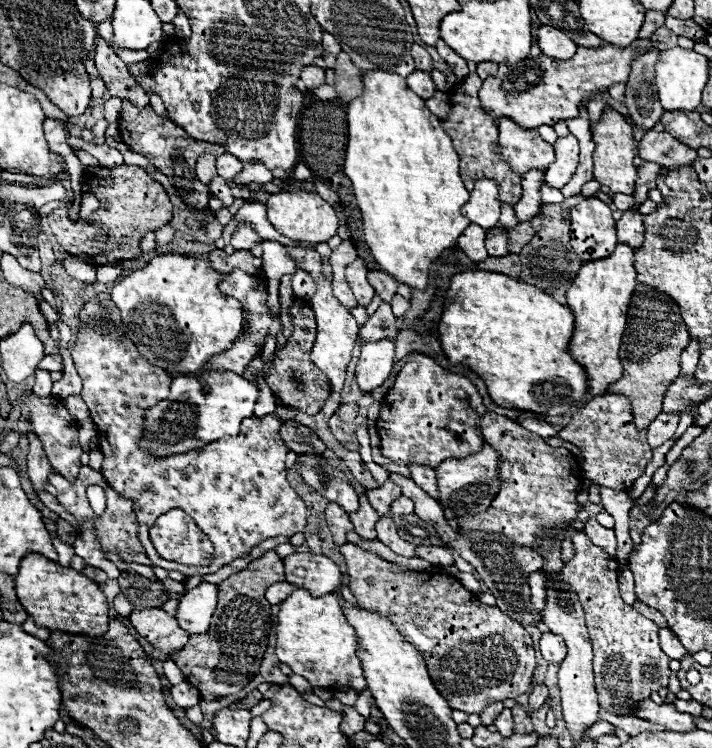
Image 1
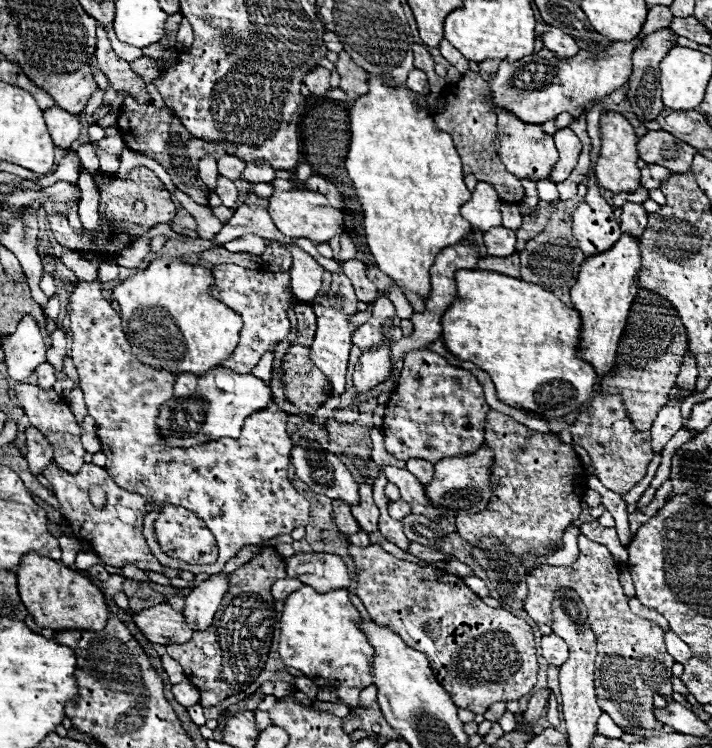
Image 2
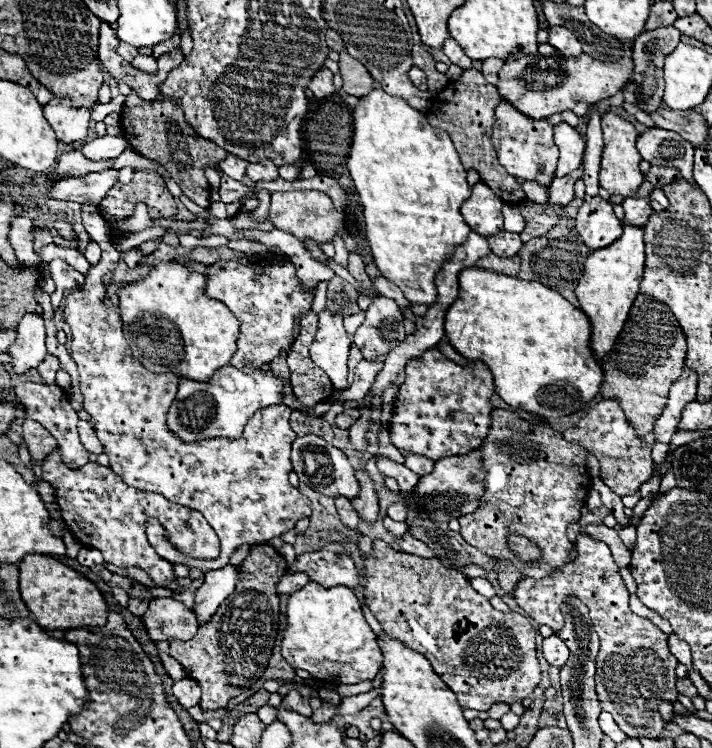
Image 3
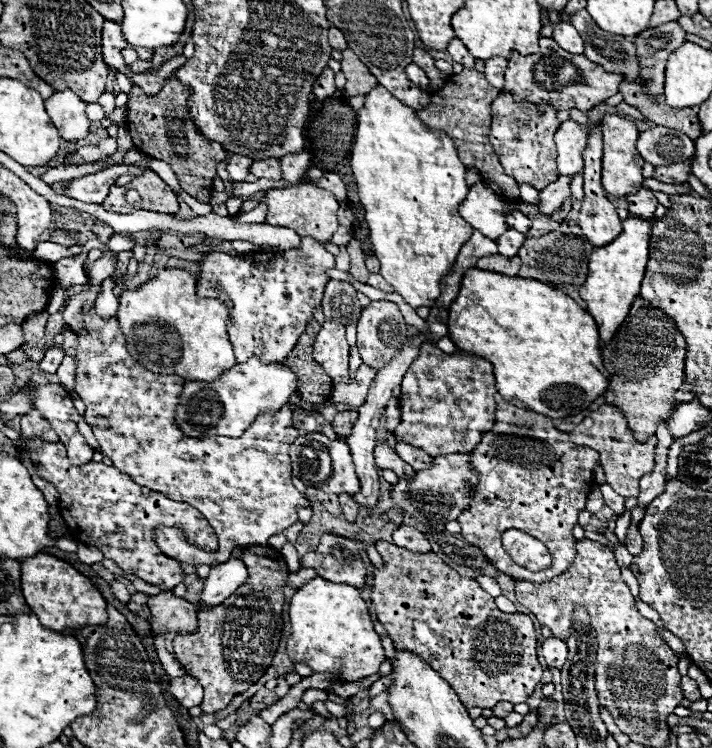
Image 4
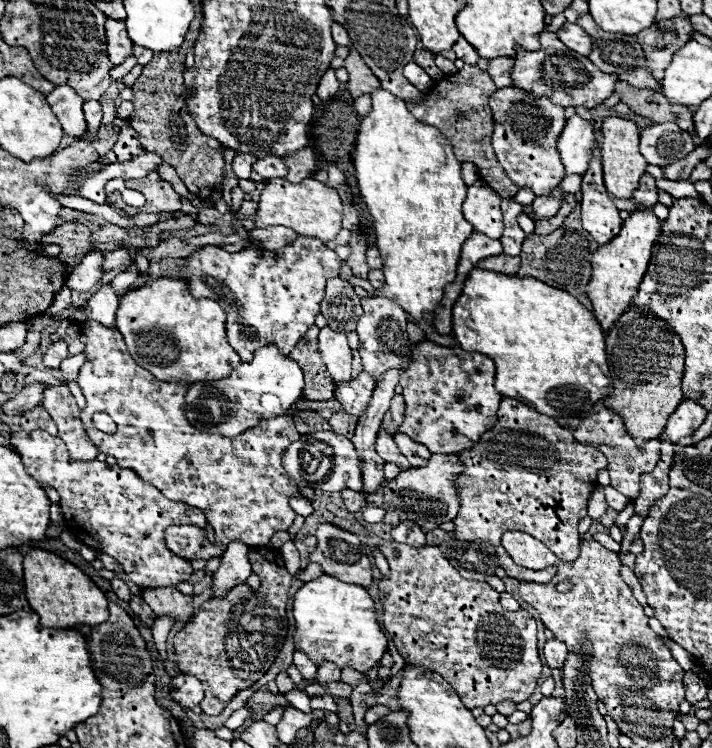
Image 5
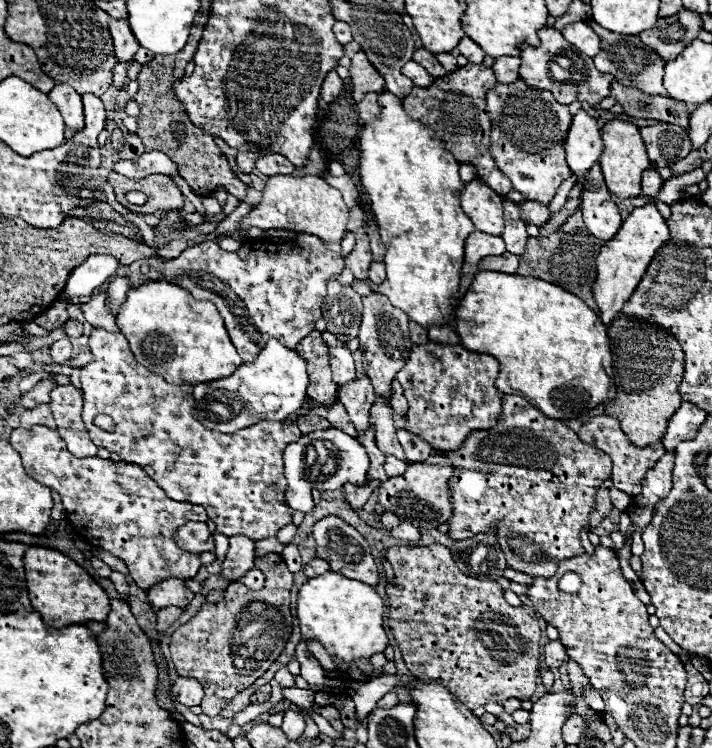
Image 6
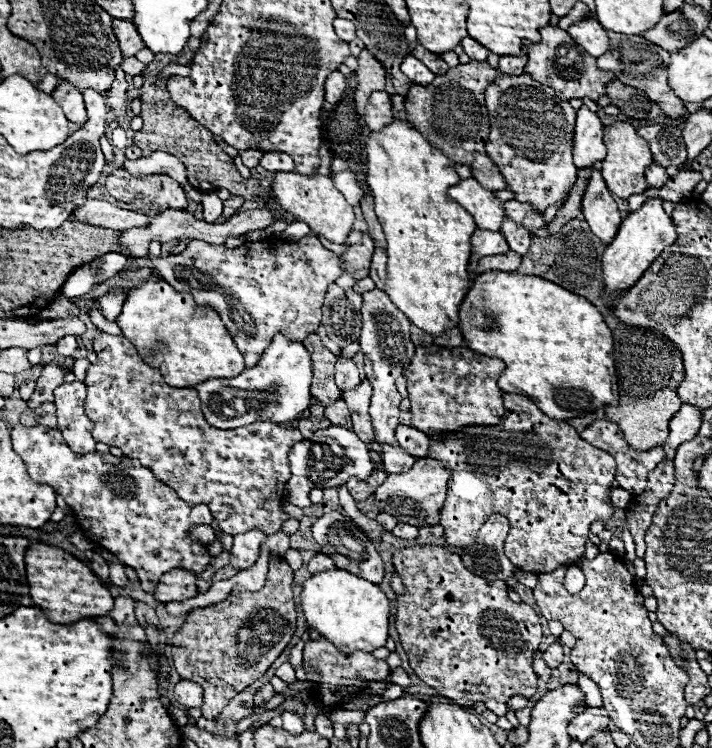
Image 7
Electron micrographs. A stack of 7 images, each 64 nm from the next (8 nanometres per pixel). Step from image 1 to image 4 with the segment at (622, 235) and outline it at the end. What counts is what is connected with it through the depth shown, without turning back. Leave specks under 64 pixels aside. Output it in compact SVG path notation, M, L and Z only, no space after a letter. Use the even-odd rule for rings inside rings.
M640 186L640 190L632 196L632 198L626 198L630 208L630 216L640 216L640 218L652 218L654 216L654 210L658 206L658 200L654 196L654 190L648 190L644 186Z

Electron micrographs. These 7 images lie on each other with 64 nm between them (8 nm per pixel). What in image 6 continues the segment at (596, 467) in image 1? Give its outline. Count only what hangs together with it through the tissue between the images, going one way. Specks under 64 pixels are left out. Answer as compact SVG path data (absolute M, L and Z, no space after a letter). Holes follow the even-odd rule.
M606 414L594 416L594 418L590 418L588 422L584 422L582 428L578 430L578 436L580 436L582 442L592 444L592 446L604 450L604 452L612 458L612 462L614 462L614 468L612 468L614 488L618 488L618 490L622 490L622 492L626 492L626 494L630 494L630 496L638 496L638 494L640 494L644 474L646 474L652 466L656 466L656 462L666 454L662 442L652 442L652 444L646 446L646 448L636 448L636 446L632 446L632 442L628 440L628 436L626 436L626 434L622 432L622 428L620 428L620 422L618 422L616 418L612 418L612 416L606 416Z

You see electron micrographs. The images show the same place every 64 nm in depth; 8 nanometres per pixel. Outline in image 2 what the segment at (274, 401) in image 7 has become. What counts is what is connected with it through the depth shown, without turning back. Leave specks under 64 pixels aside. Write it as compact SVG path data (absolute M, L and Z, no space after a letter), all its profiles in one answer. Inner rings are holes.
M218 366L210 374L198 378L180 374L174 384L174 398L160 408L160 430L172 446L196 446L218 438L238 438L244 418L274 402L272 388L254 374L236 374L230 368Z

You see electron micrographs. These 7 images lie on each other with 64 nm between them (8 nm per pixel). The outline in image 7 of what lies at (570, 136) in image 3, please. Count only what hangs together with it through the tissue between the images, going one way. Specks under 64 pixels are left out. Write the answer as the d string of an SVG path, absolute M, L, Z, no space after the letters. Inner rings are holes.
M582 106L578 110L576 132L574 132L574 164L578 168L588 168L606 156L606 146L602 142L602 122L596 112Z

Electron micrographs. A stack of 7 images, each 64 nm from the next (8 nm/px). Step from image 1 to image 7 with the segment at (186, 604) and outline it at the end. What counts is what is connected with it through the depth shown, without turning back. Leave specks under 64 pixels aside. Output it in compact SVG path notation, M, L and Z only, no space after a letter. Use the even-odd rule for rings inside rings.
M250 530L246 534L236 534L234 536L234 546L232 546L232 554L230 554L230 564L236 566L238 570L244 570L248 566L252 566L258 560L258 550L260 544L268 540L268 534L264 534L262 530Z

